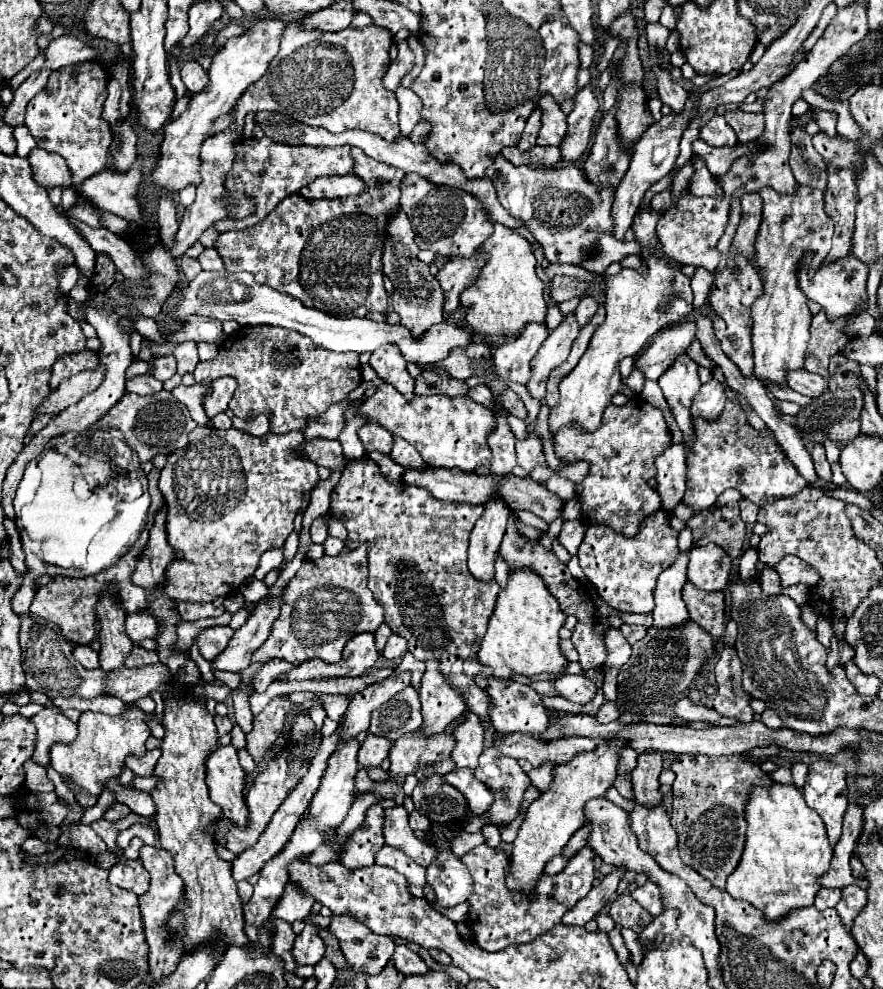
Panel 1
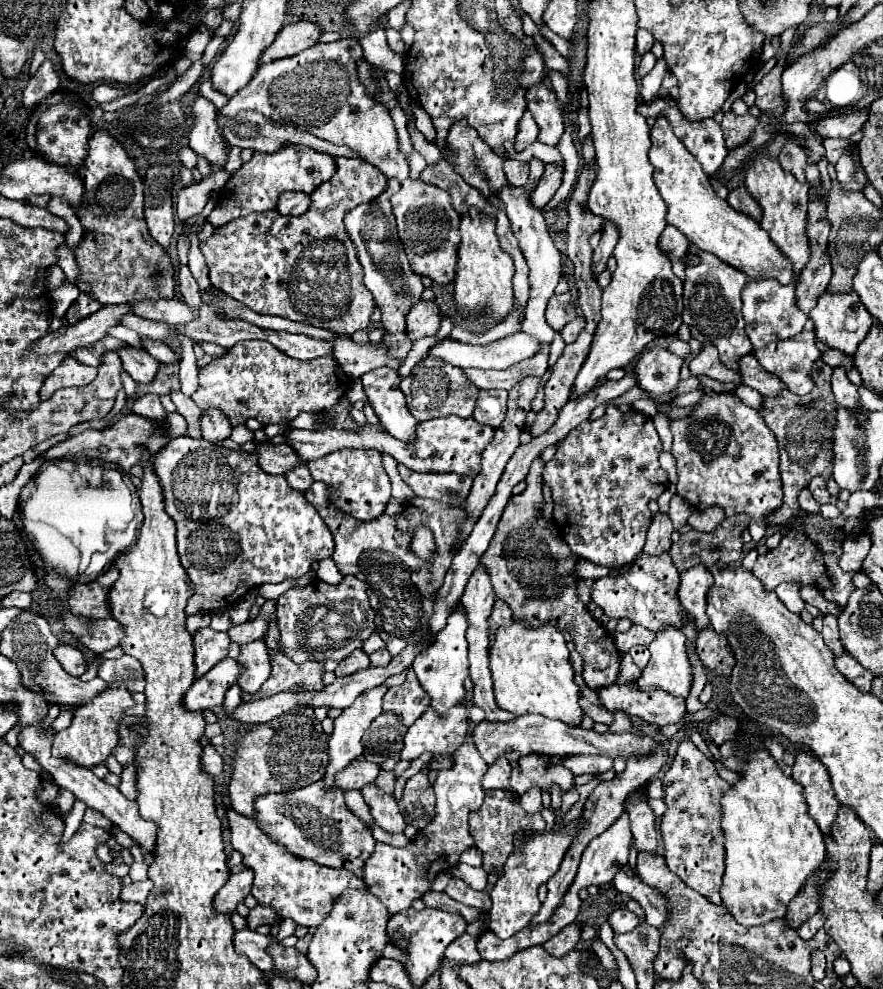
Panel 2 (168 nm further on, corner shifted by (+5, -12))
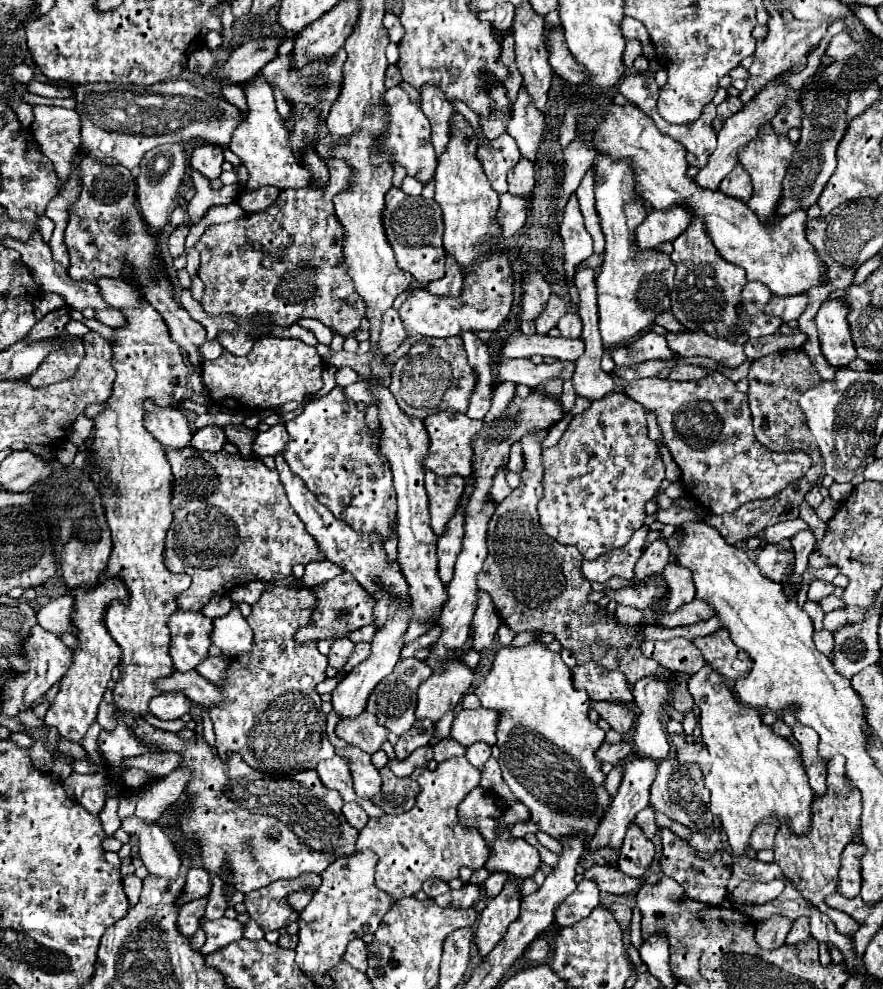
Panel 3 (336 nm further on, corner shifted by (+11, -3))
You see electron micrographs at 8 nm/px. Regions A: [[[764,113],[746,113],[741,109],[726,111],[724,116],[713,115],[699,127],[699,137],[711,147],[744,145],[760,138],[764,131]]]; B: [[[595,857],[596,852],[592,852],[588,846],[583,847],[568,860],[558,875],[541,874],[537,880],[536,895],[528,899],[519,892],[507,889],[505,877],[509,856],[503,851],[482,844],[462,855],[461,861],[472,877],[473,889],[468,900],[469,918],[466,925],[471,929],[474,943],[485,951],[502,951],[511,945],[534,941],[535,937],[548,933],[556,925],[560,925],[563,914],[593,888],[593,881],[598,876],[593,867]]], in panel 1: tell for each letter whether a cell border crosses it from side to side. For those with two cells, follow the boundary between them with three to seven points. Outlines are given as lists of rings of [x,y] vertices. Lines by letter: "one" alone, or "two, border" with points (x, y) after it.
A: two, border (724, 115), (732, 129), (738, 143)
B: one

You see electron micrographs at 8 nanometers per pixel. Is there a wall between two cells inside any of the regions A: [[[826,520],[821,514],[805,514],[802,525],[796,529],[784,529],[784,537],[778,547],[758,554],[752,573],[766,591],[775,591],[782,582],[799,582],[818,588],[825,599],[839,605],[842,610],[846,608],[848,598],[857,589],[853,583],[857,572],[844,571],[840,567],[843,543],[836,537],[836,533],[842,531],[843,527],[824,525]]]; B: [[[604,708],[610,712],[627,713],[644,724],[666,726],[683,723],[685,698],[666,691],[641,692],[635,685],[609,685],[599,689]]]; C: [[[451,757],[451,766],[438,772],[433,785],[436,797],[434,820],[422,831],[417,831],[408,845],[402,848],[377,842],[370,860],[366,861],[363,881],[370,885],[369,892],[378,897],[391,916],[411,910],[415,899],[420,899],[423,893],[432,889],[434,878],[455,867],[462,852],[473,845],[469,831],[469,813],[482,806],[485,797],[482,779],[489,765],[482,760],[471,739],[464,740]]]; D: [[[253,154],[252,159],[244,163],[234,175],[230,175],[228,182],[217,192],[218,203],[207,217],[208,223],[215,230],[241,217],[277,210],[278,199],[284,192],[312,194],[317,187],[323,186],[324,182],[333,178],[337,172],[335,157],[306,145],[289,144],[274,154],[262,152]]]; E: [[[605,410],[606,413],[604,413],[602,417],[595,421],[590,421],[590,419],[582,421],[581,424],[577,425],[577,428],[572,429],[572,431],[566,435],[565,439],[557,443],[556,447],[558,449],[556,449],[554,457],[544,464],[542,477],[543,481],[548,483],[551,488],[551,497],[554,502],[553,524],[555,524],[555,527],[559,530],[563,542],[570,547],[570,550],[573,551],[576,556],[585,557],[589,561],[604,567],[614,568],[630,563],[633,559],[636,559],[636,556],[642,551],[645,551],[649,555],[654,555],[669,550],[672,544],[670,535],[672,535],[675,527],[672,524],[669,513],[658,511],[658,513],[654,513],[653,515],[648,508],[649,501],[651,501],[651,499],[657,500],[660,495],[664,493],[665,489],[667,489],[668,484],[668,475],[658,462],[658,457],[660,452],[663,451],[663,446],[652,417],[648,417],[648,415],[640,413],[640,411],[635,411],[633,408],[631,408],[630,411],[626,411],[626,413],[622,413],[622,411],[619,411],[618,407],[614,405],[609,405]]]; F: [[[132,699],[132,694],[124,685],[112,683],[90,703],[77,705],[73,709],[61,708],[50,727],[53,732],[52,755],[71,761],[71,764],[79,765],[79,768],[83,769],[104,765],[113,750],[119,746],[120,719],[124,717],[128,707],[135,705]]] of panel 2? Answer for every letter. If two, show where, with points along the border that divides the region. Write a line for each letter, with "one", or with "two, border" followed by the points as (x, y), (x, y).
A: one
B: one
C: one
D: one
E: two, border (653, 515), (647, 528), (643, 550)
F: two, border (72, 709), (73, 717), (69, 724), (58, 732), (55, 731), (53, 733)

